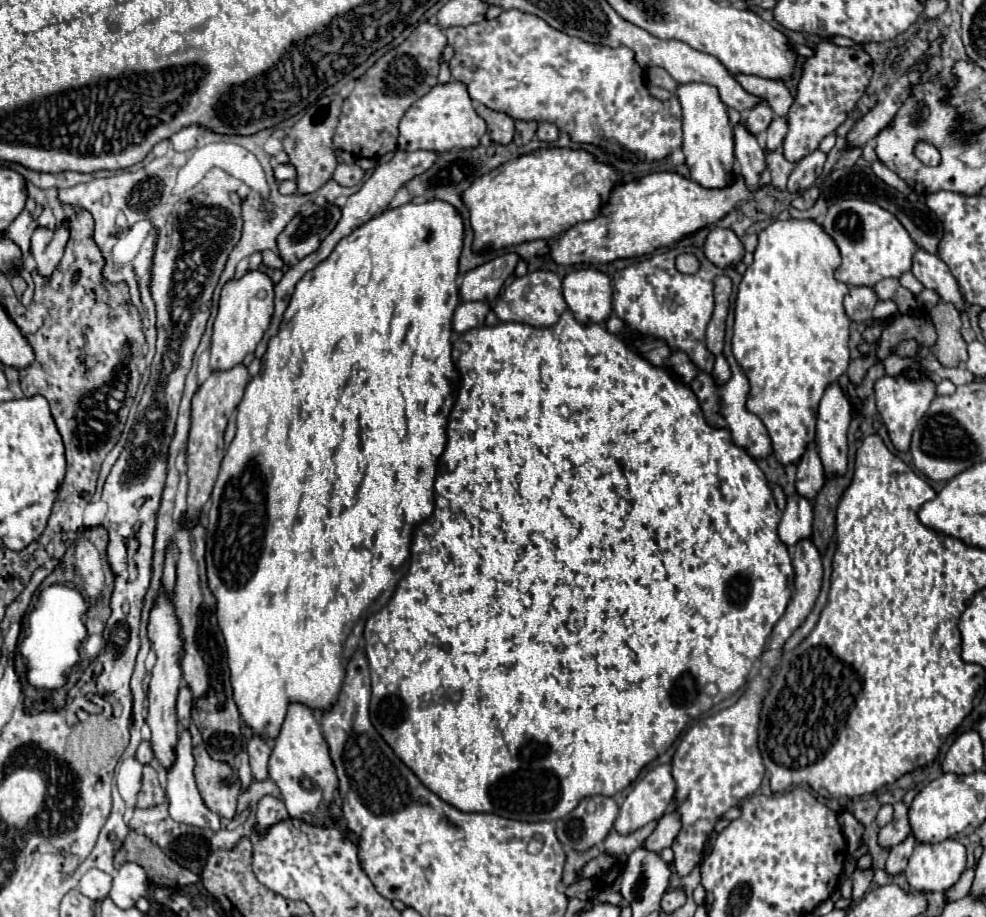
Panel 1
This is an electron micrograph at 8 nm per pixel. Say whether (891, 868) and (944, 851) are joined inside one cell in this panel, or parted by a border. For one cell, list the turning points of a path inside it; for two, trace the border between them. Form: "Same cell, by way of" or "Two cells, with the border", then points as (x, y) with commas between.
Two cells, with the border (903, 873), (907, 869), (908, 859), (914, 852), (916, 842)

